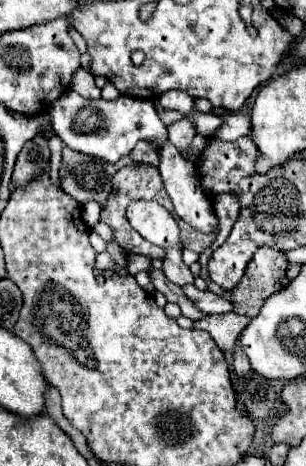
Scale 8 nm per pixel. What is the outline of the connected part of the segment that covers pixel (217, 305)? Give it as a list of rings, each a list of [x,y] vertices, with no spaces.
[[[188,284],[188,286],[184,286],[182,290],[184,290],[184,294],[188,294],[188,298],[190,298],[202,312],[206,312],[206,314],[228,314],[228,312],[234,310],[232,302],[228,302],[226,298],[220,298],[220,296],[208,292],[208,290],[202,292],[202,290],[198,290],[194,284]]]

